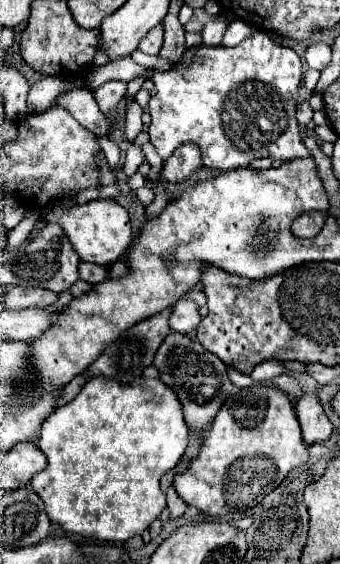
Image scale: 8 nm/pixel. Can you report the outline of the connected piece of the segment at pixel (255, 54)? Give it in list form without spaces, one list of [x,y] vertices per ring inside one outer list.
[[[255,31],[251,37],[241,41],[237,47],[207,47],[197,45],[185,51],[183,59],[175,63],[169,71],[151,71],[143,65],[137,65],[133,59],[119,59],[111,61],[107,65],[101,65],[93,69],[89,83],[91,87],[101,87],[107,81],[125,81],[129,83],[135,77],[145,77],[153,81],[157,95],[149,99],[149,111],[151,111],[151,125],[149,125],[149,137],[155,145],[157,153],[163,161],[167,161],[181,143],[197,143],[201,147],[203,165],[211,169],[231,171],[239,167],[249,167],[251,161],[259,157],[269,159],[281,159],[291,161],[299,157],[307,157],[309,151],[305,145],[301,145],[299,137],[299,125],[295,119],[297,109],[297,89],[301,83],[301,59],[291,47],[283,47],[275,43],[265,31]]]

